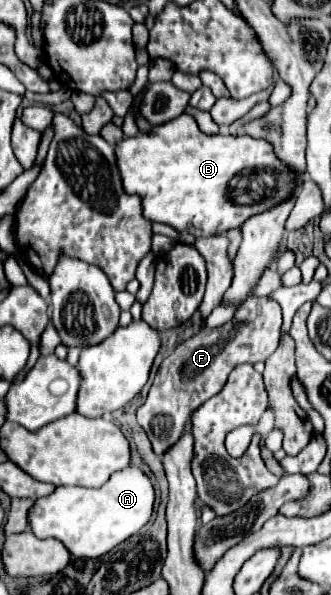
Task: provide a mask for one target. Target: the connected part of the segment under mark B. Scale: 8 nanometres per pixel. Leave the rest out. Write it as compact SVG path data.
M183 114L175 120L155 126L151 134L137 134L133 138L123 138L117 148L117 166L123 178L123 188L129 194L139 194L143 198L143 216L153 222L163 222L179 232L189 232L195 238L225 234L283 200L289 200L295 192L297 174L283 164L267 140L251 138L247 134L203 134L193 116Z

